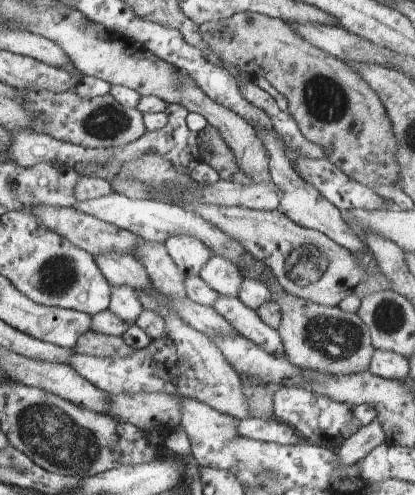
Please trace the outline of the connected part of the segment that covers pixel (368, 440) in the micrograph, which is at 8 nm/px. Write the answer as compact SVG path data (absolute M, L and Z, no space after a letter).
M378 417L374 418L368 426L359 427L352 436L341 442L341 448L336 452L338 462L342 466L350 466L354 462L361 461L374 448L386 442L384 429L378 420Z

